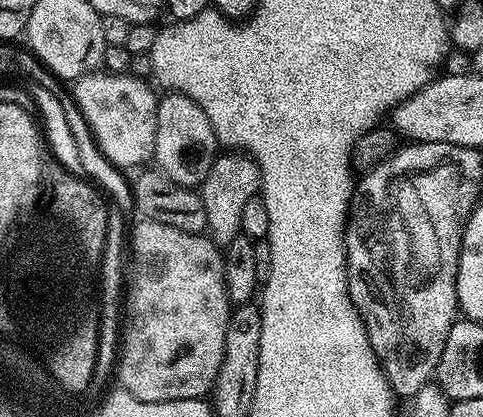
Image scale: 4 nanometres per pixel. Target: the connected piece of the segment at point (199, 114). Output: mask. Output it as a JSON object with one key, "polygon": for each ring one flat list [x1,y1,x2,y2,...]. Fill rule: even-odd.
{"polygon":[[166,91,157,101,157,129,153,160,156,167,170,176,176,184,199,186,207,178,219,152,217,135,207,114,190,96]]}

